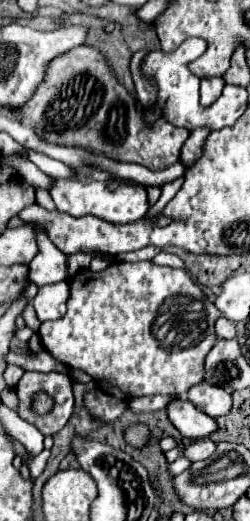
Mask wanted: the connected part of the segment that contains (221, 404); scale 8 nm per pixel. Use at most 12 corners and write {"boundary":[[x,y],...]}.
{"boundary":[[197,384],[187,398],[205,414],[229,414],[233,398],[213,384]]}

